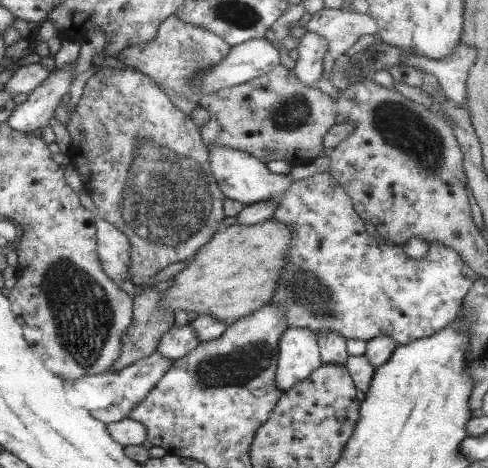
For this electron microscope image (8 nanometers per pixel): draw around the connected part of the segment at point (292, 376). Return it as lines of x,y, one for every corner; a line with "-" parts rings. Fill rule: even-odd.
287,327
279,340
279,360
275,372
278,390
291,389
323,363
318,335
305,328

